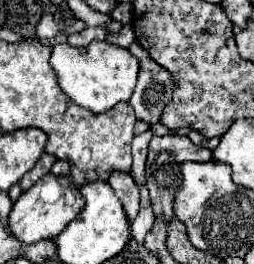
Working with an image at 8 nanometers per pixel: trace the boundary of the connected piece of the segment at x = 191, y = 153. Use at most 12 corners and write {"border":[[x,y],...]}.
{"border":[[186,135],[154,137],[146,187],[154,215],[174,219],[174,197],[186,161],[212,151]]}

